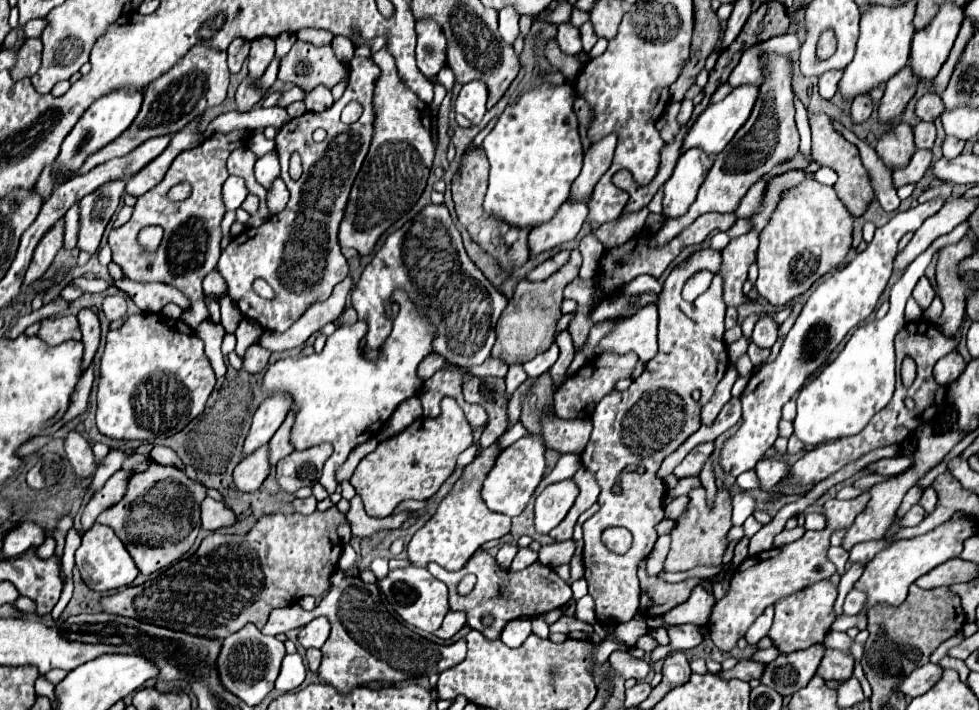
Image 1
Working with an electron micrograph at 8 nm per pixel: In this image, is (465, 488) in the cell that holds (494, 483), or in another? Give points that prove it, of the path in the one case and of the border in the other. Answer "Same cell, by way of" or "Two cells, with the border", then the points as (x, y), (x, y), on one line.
Two cells, with the border (498, 456), (489, 475), (486, 475), (479, 492), (479, 496), (486, 504), (486, 509), (493, 512)

